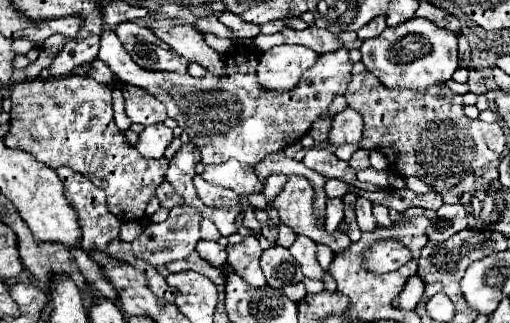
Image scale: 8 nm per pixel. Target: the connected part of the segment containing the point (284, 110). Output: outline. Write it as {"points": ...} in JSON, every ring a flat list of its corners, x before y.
{"points":[[110,30,102,32,98,58,110,66,112,74,130,86,144,88,158,98,172,120,190,136,202,154,202,164,222,164,228,158,236,158,242,164,256,166,270,152,282,150,290,142,298,142,320,116,326,116,334,96,344,94,350,82,352,62,348,50,340,48,318,56,316,64,300,78,300,82,288,92,276,92,264,88,258,78,260,52,250,46,234,44,234,50,224,56,226,66,222,76,206,74,204,78,192,78,190,74,174,72,150,72,142,70,130,54,124,50,118,36]]}

